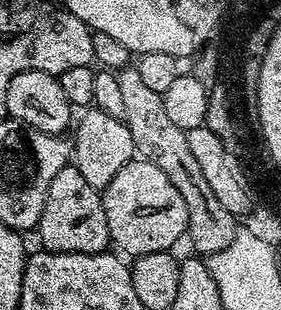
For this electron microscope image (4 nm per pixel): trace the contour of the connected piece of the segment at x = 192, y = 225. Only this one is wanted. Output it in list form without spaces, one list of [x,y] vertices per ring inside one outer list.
[[[136,66],[122,67],[116,72],[116,77],[119,89],[123,92],[124,120],[127,129],[131,129],[134,152],[151,165],[163,169],[171,185],[179,189],[183,202],[187,204],[187,243],[189,239],[190,245],[197,250],[194,252],[201,257],[219,253],[219,249],[227,249],[227,245],[231,245],[231,241],[237,236],[238,220],[230,211],[223,209],[223,204],[215,197],[211,185],[207,185],[198,163],[195,162],[195,156],[187,146],[185,131],[179,129],[179,125],[174,125],[169,120],[167,109],[163,109],[165,96],[152,91],[139,78]]]

